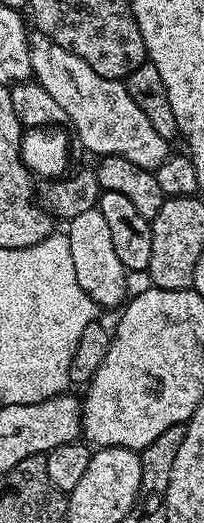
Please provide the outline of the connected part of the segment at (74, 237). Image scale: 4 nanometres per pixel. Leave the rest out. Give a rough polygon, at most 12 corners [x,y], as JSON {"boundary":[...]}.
{"boundary":[[77,213],[65,234],[77,285],[96,308],[129,295],[105,217]]}

